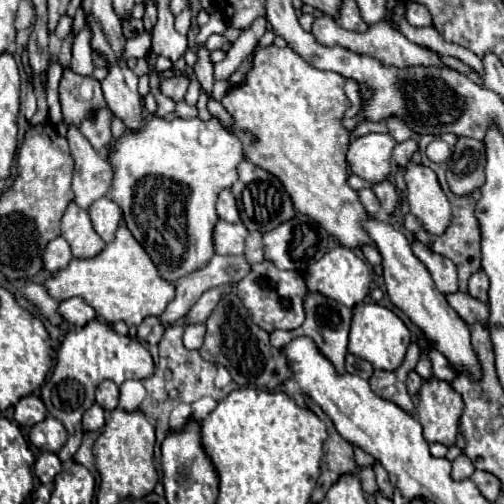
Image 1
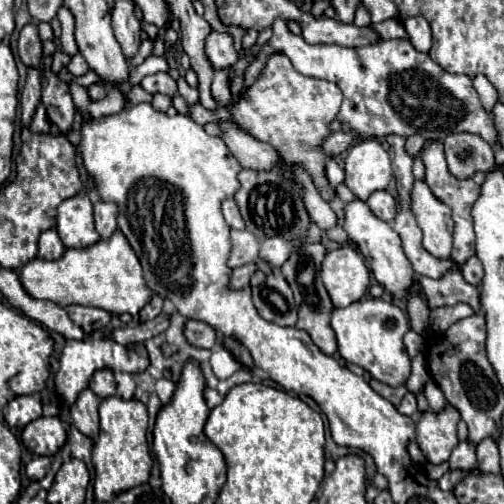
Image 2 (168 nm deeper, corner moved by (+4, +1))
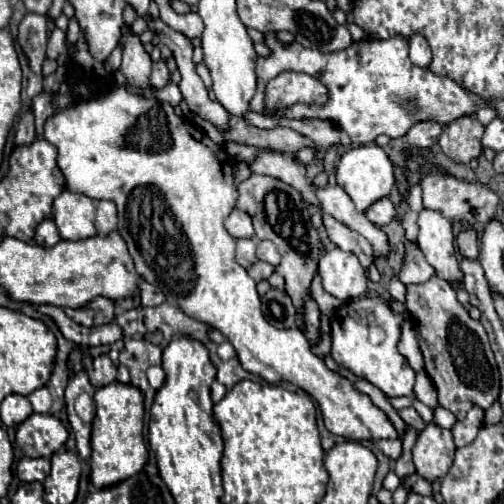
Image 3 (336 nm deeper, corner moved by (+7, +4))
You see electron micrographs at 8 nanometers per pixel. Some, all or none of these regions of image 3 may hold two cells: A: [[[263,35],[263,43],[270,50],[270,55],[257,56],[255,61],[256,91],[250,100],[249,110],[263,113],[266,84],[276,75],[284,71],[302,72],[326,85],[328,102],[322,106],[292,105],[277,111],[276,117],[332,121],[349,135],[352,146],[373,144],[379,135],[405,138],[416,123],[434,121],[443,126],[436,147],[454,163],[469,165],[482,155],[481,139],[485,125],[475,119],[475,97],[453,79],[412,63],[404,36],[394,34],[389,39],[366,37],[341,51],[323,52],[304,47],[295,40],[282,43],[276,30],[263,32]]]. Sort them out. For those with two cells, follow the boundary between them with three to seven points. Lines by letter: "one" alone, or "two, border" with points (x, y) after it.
A: two, border (474, 116), (460, 116), (443, 126)

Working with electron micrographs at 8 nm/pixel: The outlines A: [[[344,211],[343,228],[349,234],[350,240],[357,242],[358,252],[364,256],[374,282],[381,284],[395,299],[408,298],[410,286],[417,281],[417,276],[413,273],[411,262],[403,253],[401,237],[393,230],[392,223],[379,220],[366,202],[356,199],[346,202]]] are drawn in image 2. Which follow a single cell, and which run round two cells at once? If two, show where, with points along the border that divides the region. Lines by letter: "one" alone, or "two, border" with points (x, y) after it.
A: one

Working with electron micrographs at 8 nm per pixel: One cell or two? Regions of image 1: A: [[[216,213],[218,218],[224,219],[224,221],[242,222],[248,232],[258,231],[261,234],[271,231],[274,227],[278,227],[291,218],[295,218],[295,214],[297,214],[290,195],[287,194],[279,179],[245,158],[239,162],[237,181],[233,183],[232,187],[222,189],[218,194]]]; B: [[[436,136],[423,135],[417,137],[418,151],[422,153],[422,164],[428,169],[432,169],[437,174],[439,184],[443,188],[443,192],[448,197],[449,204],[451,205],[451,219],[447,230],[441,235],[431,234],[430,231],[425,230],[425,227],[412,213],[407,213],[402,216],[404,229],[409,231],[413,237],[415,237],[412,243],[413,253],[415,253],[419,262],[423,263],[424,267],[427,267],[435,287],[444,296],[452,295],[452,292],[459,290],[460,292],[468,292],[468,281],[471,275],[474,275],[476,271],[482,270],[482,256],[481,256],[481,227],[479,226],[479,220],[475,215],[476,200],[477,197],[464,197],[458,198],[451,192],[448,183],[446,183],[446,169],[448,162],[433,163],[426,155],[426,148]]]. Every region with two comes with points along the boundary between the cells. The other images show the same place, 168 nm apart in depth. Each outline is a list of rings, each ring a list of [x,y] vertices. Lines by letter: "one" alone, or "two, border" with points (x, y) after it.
A: two, border (230, 188), (229, 190), (235, 199), (240, 221)
B: two, border (415, 240), (419, 240), (435, 252), (446, 256), (454, 264), (458, 289)

